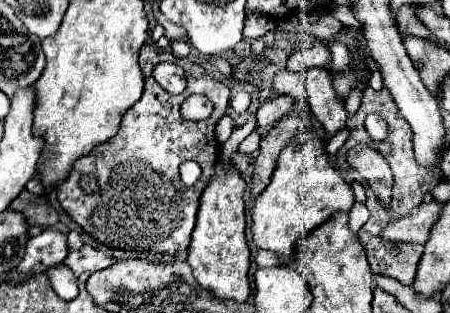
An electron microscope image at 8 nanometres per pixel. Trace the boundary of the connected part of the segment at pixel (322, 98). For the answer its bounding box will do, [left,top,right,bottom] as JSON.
[303,67,347,137]

